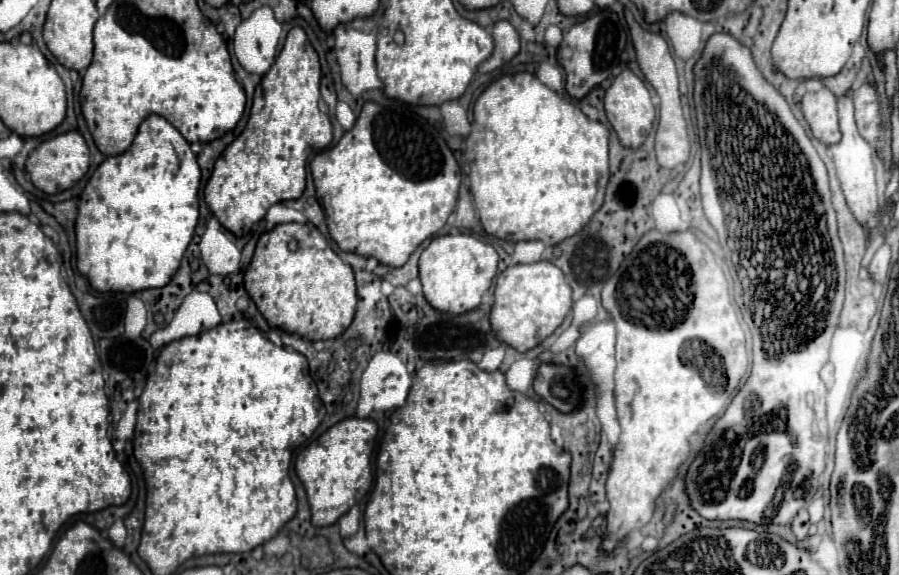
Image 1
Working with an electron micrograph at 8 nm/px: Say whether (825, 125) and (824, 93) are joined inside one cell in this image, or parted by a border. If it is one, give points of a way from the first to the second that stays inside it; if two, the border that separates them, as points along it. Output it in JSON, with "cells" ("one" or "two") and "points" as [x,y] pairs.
{"cells":"one","points":[[821,109]]}

